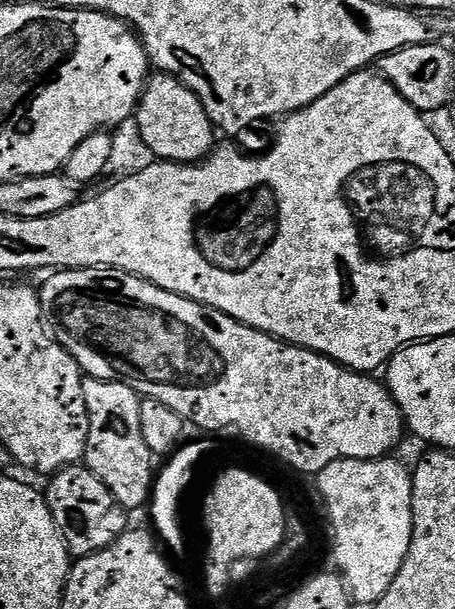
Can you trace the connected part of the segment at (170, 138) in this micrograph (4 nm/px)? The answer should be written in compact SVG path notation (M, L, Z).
M154 74L147 79L146 91L138 101L136 119L142 139L159 161L193 164L205 160L216 147L216 129L200 98L174 76Z

